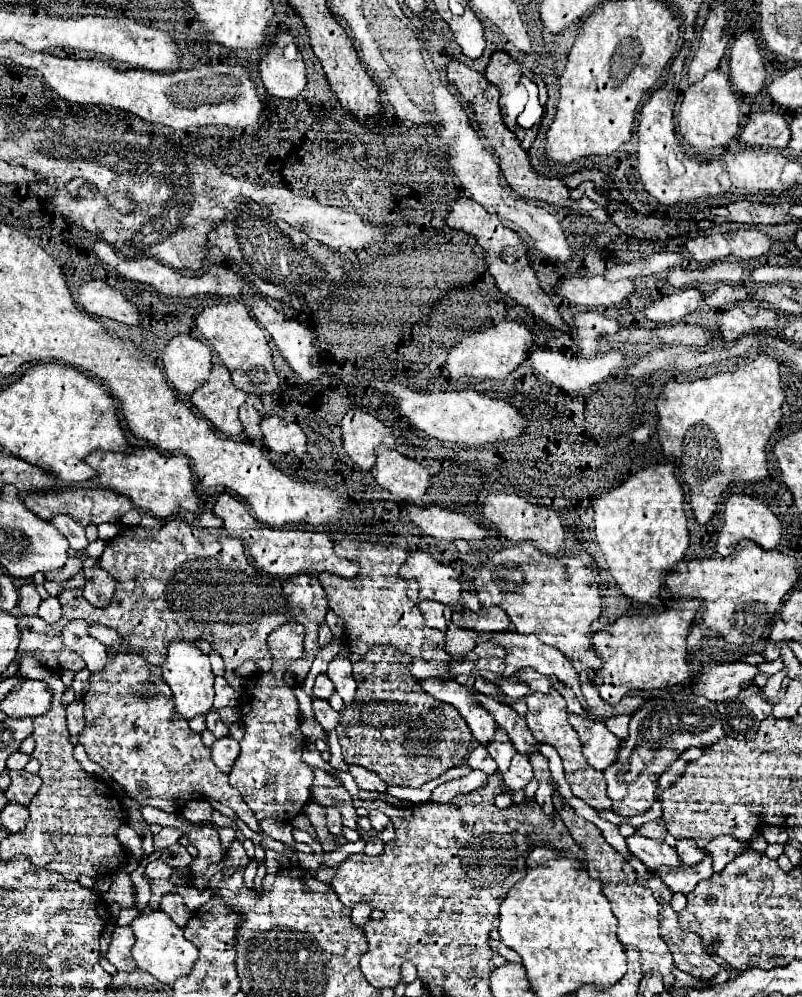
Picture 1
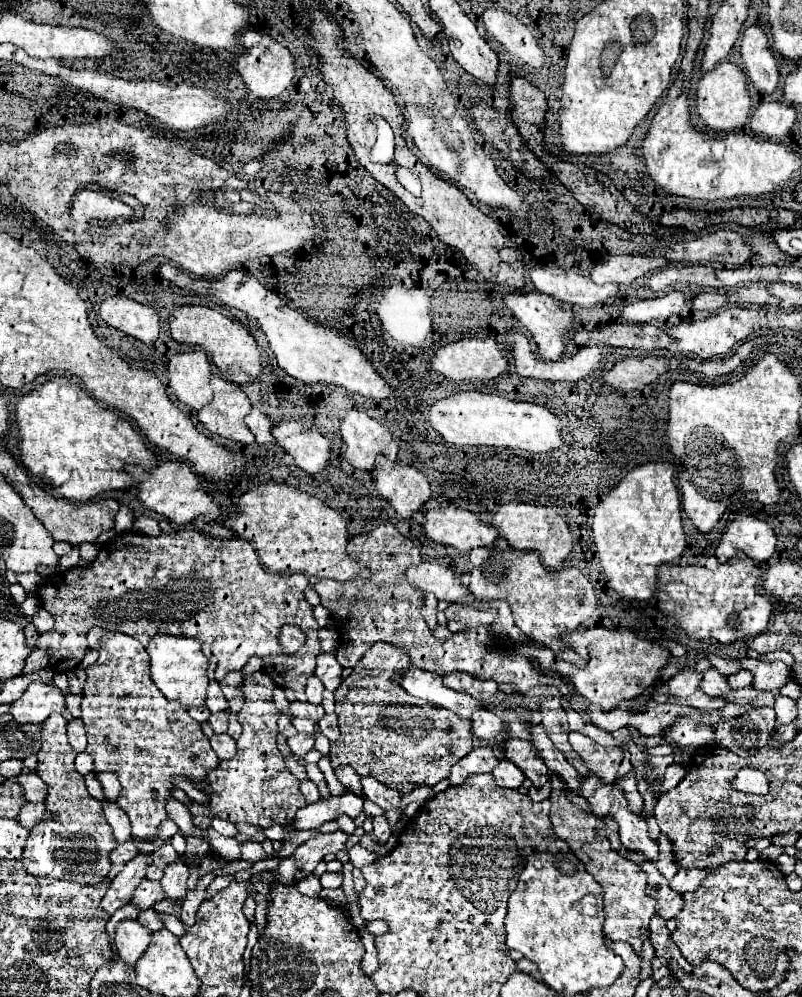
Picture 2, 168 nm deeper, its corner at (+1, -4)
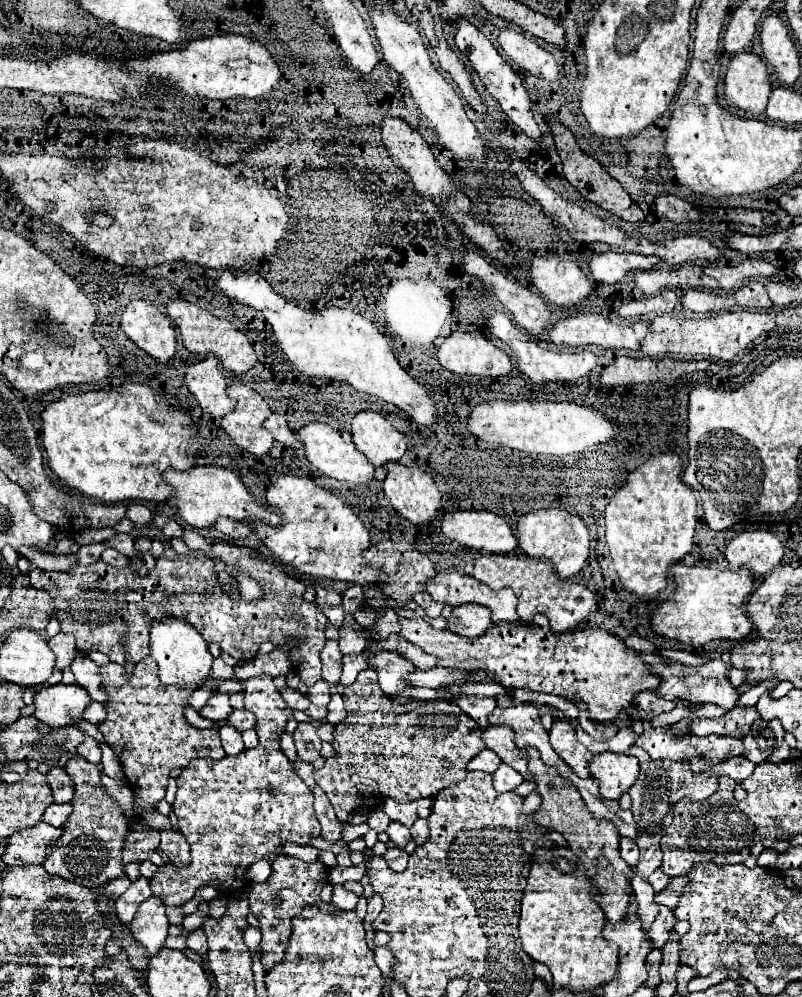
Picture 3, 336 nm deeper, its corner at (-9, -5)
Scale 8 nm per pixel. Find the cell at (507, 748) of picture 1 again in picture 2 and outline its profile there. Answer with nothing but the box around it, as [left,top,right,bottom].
[472,710,506,760]

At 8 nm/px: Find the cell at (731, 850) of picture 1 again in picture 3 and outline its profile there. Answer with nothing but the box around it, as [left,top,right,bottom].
[656,877,688,911]

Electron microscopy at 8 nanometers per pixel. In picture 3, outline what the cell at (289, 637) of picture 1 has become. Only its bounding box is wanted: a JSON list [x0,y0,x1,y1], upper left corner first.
[152,675,320,905]

